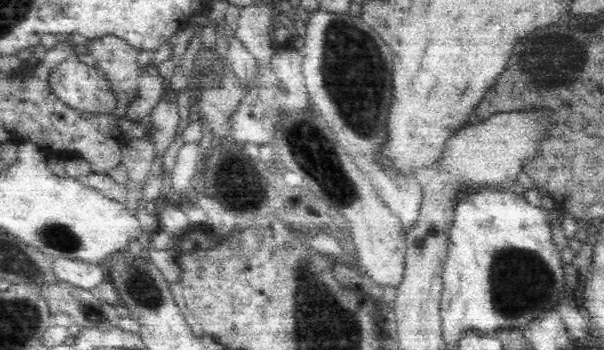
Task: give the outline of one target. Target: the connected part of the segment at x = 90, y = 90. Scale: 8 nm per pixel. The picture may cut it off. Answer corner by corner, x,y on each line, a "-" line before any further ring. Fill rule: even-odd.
72,61
62,62
48,71
47,86
57,101
72,111
92,116
112,115
120,105
120,90
105,65
89,66

